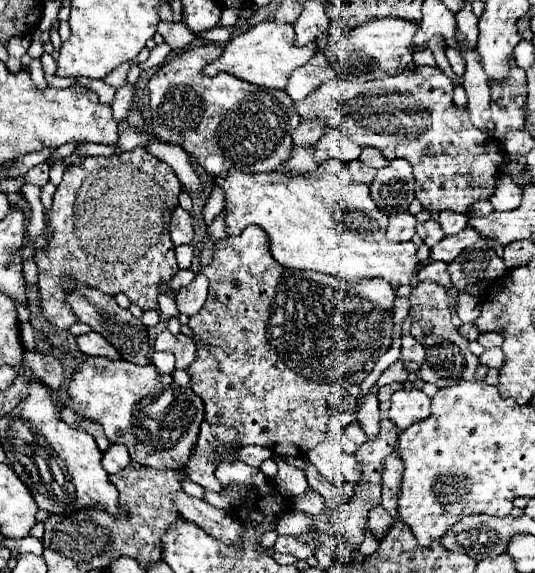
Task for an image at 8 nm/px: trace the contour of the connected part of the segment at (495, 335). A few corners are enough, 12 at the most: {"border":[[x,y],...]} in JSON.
{"border":[[483,332],[477,340],[485,348],[501,346],[499,332]]}

